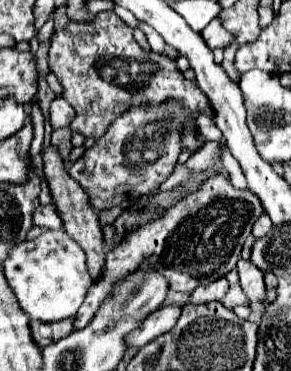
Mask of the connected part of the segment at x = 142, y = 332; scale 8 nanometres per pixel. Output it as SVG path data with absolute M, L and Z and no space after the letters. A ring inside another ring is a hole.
M168 305L168 307L160 307L156 313L148 315L148 319L144 319L144 323L140 323L140 327L136 327L136 331L132 331L132 335L128 335L128 349L142 347L148 341L156 339L158 335L170 331L178 321L180 311L182 311L180 305Z

